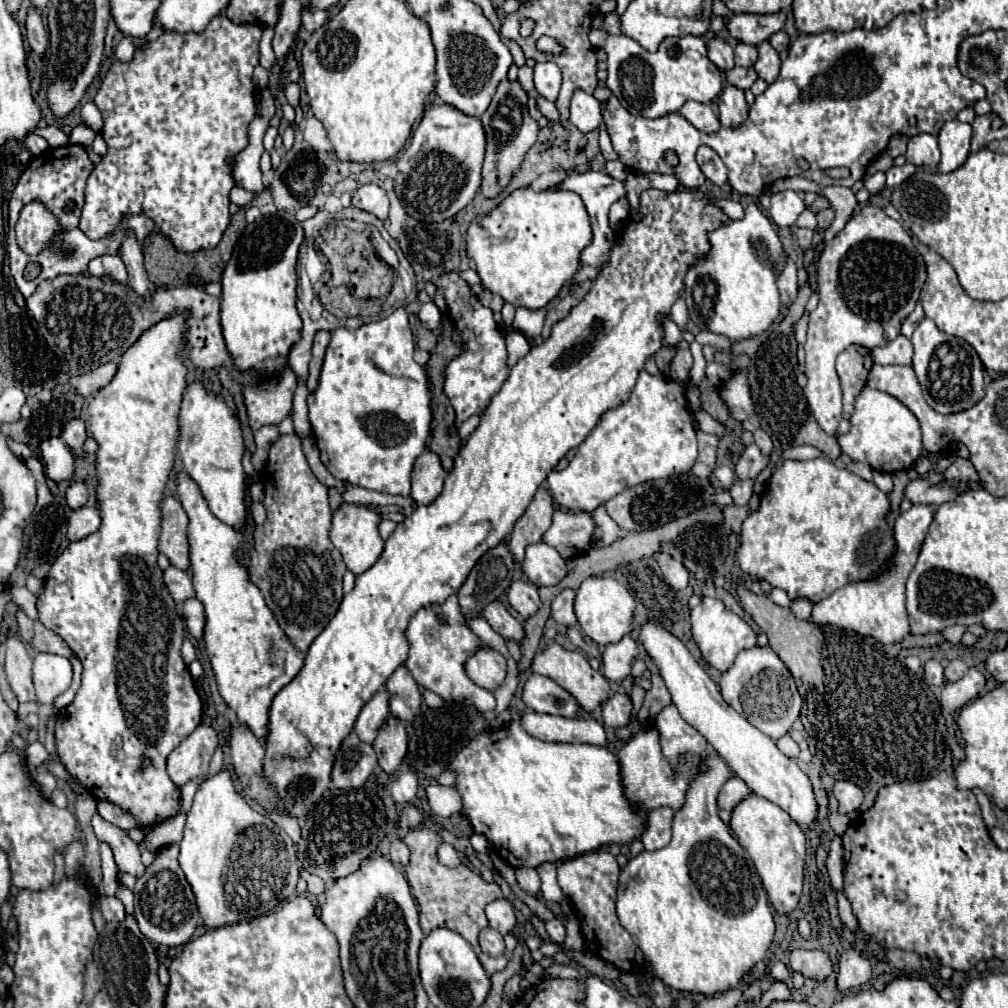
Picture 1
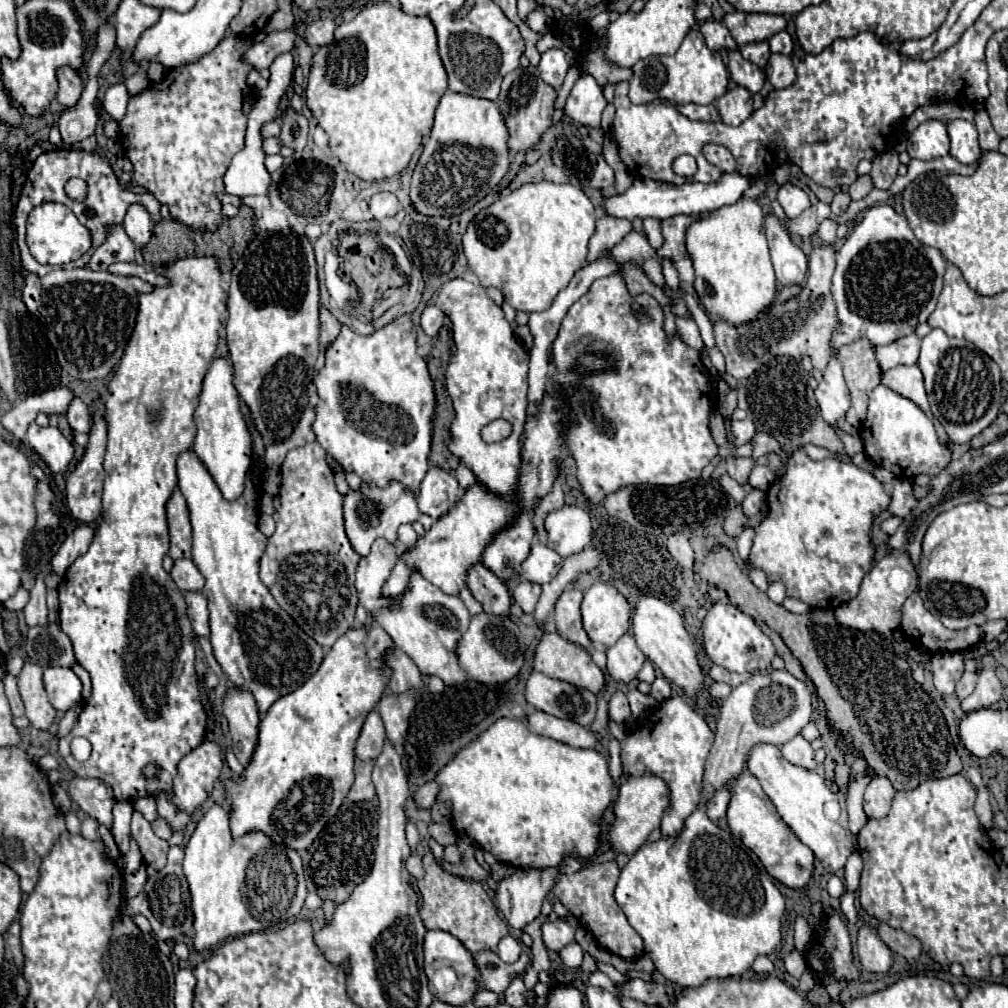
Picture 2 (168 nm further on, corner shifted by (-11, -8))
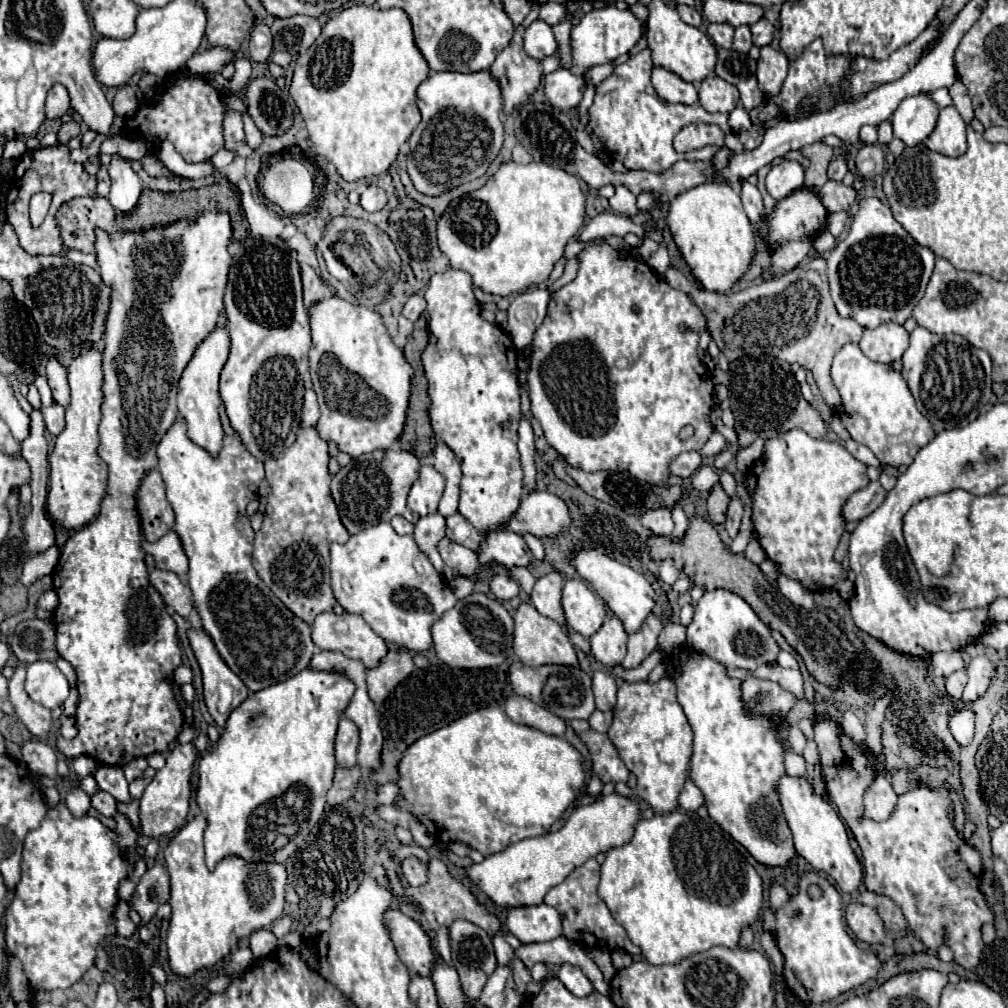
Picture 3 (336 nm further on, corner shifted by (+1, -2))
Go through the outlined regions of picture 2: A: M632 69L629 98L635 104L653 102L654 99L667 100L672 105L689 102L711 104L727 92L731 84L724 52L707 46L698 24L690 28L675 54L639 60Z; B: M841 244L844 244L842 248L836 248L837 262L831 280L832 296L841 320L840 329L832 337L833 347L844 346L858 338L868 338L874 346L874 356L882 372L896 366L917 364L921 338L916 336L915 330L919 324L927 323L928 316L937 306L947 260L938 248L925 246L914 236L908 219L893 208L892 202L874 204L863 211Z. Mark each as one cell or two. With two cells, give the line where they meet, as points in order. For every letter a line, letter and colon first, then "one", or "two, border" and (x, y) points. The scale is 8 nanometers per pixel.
A: one
B: two, border (914, 333), (904, 334), (892, 341), (874, 347)

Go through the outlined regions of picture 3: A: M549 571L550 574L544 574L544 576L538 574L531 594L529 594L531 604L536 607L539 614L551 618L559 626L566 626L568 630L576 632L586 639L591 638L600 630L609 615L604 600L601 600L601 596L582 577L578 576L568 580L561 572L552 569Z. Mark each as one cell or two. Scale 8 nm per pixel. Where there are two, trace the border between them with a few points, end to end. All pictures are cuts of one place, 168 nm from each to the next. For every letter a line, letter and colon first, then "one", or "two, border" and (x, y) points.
A: two, border (565, 579), (561, 590), (561, 606), (566, 625)

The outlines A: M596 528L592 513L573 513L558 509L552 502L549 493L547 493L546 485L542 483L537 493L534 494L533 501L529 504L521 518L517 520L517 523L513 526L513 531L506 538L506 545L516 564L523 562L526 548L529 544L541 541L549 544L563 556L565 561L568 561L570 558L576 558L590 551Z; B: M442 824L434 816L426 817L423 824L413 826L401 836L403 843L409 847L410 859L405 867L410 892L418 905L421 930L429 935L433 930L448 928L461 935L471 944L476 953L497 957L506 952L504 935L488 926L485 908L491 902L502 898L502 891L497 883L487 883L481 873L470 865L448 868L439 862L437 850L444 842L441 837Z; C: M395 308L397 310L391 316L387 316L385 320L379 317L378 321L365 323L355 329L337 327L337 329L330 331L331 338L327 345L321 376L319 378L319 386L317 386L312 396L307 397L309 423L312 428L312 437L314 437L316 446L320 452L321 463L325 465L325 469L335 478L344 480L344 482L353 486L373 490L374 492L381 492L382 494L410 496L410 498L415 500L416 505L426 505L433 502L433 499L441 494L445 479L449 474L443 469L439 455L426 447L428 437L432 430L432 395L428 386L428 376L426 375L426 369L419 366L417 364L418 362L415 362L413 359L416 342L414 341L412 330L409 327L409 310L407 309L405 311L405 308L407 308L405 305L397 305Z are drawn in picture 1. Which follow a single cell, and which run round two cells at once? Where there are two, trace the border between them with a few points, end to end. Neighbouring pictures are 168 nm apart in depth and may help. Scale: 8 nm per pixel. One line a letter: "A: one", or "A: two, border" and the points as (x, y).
A: two, border (556, 507), (552, 514), (550, 526), (544, 532), (542, 541)
B: two, border (487, 926), (477, 937), (480, 952)
C: two, border (426, 447), (413, 463), (410, 495)

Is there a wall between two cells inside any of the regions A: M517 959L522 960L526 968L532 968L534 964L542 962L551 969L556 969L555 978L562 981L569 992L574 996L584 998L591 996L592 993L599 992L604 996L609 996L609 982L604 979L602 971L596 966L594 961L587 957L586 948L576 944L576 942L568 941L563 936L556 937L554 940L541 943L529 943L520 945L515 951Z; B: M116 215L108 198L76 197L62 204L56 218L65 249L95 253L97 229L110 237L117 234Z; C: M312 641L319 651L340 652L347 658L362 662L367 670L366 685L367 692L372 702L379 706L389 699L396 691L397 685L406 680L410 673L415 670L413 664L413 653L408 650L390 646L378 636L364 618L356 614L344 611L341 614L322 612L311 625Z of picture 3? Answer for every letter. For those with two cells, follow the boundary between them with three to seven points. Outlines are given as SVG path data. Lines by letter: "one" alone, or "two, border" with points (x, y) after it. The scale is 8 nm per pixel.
A: two, border (555, 968), (563, 963), (575, 965), (587, 977), (595, 990)
B: one
C: two, border (390, 646), (379, 663), (367, 670)

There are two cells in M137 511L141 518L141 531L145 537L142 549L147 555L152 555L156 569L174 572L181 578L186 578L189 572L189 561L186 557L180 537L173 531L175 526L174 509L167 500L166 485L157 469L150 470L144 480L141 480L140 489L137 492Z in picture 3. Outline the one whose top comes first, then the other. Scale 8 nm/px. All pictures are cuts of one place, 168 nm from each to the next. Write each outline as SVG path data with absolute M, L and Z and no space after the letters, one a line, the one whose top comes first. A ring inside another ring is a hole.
M153 469L146 474L141 480L136 499L145 541L157 542L161 536L173 532L174 509L167 500L166 485L160 471Z
M175 531L161 536L157 542L144 541L142 549L147 555L152 555L156 569L174 572L181 578L186 578L189 572L189 561L186 557L180 537Z

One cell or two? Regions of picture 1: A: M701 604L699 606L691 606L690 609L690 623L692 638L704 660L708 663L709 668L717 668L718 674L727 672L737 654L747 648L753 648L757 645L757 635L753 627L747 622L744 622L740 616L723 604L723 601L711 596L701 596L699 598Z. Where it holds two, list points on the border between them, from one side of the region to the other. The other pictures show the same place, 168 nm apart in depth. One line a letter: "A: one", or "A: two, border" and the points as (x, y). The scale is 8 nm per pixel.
A: one

